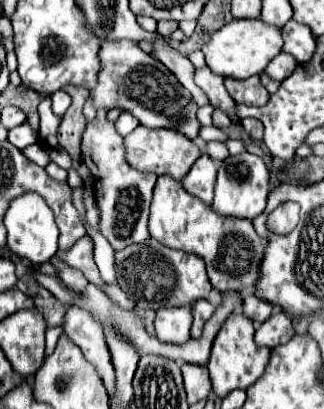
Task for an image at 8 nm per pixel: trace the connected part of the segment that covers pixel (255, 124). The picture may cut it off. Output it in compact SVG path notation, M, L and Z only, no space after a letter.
M241 119L241 125L243 129L247 131L247 135L253 139L253 141L261 141L263 137L263 125L257 121L257 119Z

